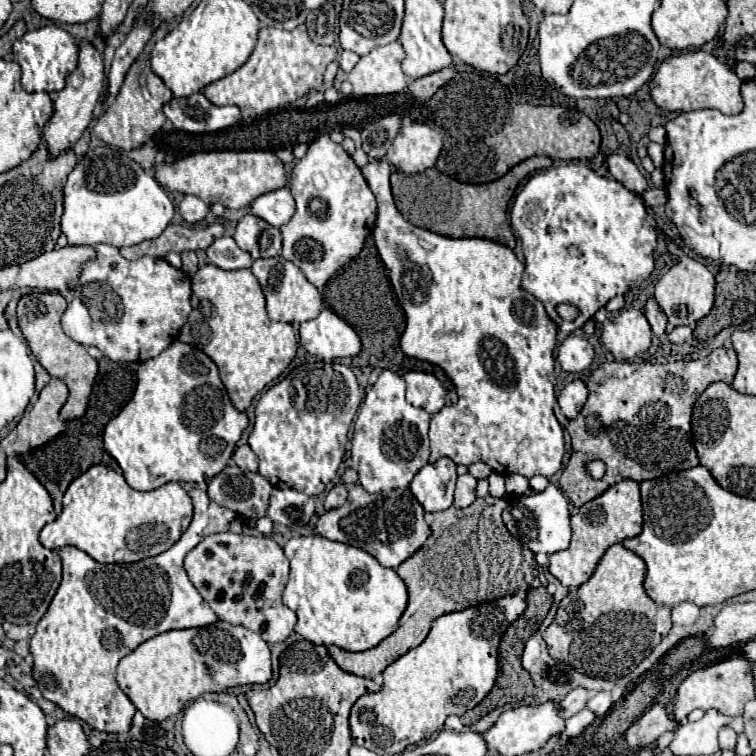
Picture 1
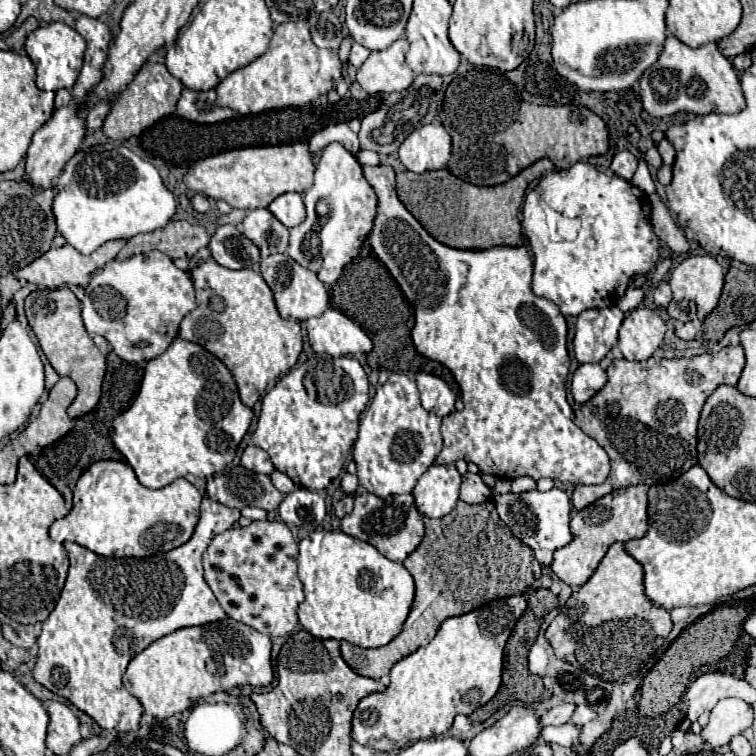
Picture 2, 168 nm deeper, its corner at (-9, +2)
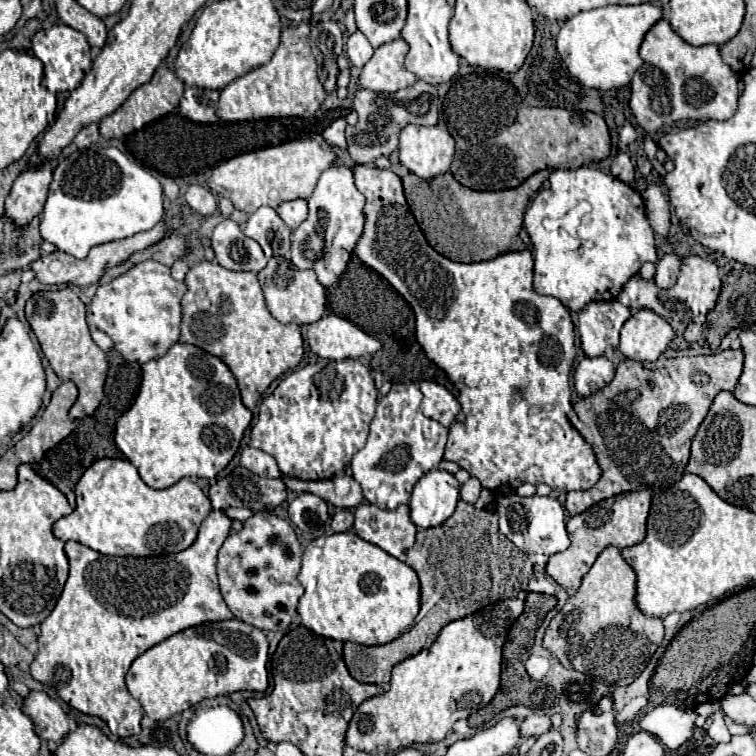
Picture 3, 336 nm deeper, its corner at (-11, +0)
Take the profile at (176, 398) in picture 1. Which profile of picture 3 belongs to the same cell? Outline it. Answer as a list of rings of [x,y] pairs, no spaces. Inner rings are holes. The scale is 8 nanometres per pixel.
[[[175,342],[161,358],[149,360],[141,366],[143,380],[133,406],[115,424],[115,444],[125,458],[139,470],[143,482],[151,488],[169,488],[185,476],[215,478],[235,456],[243,432],[251,424],[251,410],[241,402],[237,380],[217,356],[205,350]]]

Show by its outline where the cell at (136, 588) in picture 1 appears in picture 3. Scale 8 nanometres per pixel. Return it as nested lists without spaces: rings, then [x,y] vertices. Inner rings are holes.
[[[213,510],[207,520],[203,520],[199,536],[191,548],[159,558],[105,556],[79,542],[65,542],[65,554],[69,558],[69,578],[53,612],[41,622],[41,634],[37,640],[39,650],[31,664],[31,676],[47,688],[53,688],[59,698],[65,700],[71,708],[105,720],[113,736],[137,736],[141,732],[139,722],[143,718],[143,708],[125,686],[125,674],[131,662],[151,646],[185,628],[203,622],[233,618],[233,612],[225,604],[217,584],[217,552],[225,542],[229,530],[231,520],[225,516],[225,512]]]

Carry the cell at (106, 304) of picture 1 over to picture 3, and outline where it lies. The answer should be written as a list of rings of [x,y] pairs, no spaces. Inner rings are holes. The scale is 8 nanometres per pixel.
[[[145,260],[109,284],[99,286],[97,296],[87,306],[87,322],[109,334],[115,350],[121,352],[127,362],[143,364],[161,358],[179,340],[181,298],[187,286],[173,280],[169,272],[167,266]]]

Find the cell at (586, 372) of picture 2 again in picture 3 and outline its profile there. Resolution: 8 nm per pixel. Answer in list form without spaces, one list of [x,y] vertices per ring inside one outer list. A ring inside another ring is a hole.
[[[605,356],[583,358],[575,368],[575,390],[579,396],[591,396],[605,388],[615,376],[615,366]]]

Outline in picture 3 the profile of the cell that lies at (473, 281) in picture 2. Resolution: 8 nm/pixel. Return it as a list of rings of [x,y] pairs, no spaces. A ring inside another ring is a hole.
[[[355,166],[353,168],[355,174],[355,186],[357,190],[367,198],[363,214],[365,214],[365,230],[353,250],[353,254],[371,270],[375,270],[377,274],[381,274],[413,308],[415,312],[415,320],[417,320],[417,342],[421,344],[421,348],[425,350],[427,358],[433,360],[455,386],[465,386],[463,390],[459,390],[459,404],[461,410],[465,412],[467,420],[465,424],[453,424],[449,428],[449,440],[445,446],[445,460],[451,460],[455,464],[459,464],[463,470],[467,470],[471,476],[475,476],[483,488],[495,492],[495,494],[503,494],[503,496],[511,496],[515,494],[515,490],[529,482],[533,486],[537,484],[549,484],[551,488],[559,488],[559,490],[587,490],[591,488],[597,480],[599,480],[599,464],[595,460],[595,454],[591,452],[591,446],[579,436],[579,432],[575,432],[575,428],[571,426],[567,414],[571,412],[571,386],[569,386],[569,374],[571,374],[571,366],[575,360],[575,332],[573,332],[573,322],[569,316],[569,310],[553,296],[541,296],[535,292],[533,288],[533,256],[529,250],[521,250],[521,252],[507,252],[501,254],[493,260],[487,262],[473,262],[473,264],[461,264],[461,262],[453,262],[441,254],[437,254],[425,240],[421,228],[417,226],[411,210],[407,208],[407,200],[403,194],[403,184],[401,178],[393,172],[393,170],[381,170],[381,168],[369,168],[369,166]]]

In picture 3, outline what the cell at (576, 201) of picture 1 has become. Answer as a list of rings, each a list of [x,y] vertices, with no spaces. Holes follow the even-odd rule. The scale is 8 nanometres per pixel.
[[[595,168],[553,170],[549,188],[537,194],[524,215],[523,227],[533,242],[533,286],[539,294],[553,296],[569,310],[579,312],[591,300],[615,300],[623,284],[635,276],[645,262],[657,262],[653,228],[645,216],[645,204],[637,190]]]

